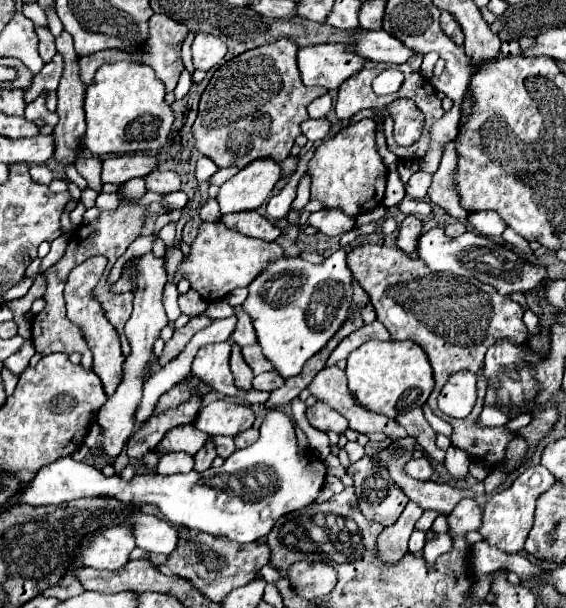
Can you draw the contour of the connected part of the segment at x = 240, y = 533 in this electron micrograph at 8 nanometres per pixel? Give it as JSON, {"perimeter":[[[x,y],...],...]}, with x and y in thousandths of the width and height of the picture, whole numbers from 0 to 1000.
{"perimeter":[[[481,673],[473,676],[466,696],[459,699],[459,719],[452,729],[445,729],[435,738],[413,742],[389,768],[371,768],[357,778],[336,775],[336,778],[311,778],[311,781],[283,781],[283,778],[244,778],[230,791],[219,791],[216,781],[201,778],[198,785],[180,781],[170,768],[155,762],[138,762],[127,752],[110,752],[88,765],[78,765],[60,788],[28,811],[32,831],[57,831],[57,834],[74,834],[74,831],[102,831],[145,817],[201,817],[223,831],[265,831],[279,837],[297,860],[307,867],[329,867],[329,870],[350,870],[360,877],[371,877],[378,883],[403,883],[410,890],[424,895],[445,893],[459,883],[470,883],[481,863],[495,847],[505,847],[512,840],[534,837],[548,831],[562,808],[569,804],[576,771],[562,752],[551,745],[527,745],[523,735],[523,715],[512,689],[491,676]]]}

